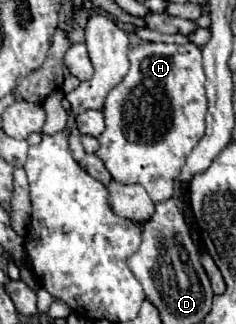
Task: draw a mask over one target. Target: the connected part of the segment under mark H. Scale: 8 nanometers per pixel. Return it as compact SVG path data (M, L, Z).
M146 42L134 46L128 58L130 58L128 74L106 96L106 104L104 104L106 130L98 136L100 148L96 150L96 156L104 162L106 170L112 174L116 182L120 184L140 182L154 202L164 202L170 198L174 178L176 174L180 174L188 154L204 136L204 118L206 118L208 100L204 92L206 78L202 70L202 54L200 48L192 42L186 46Z

